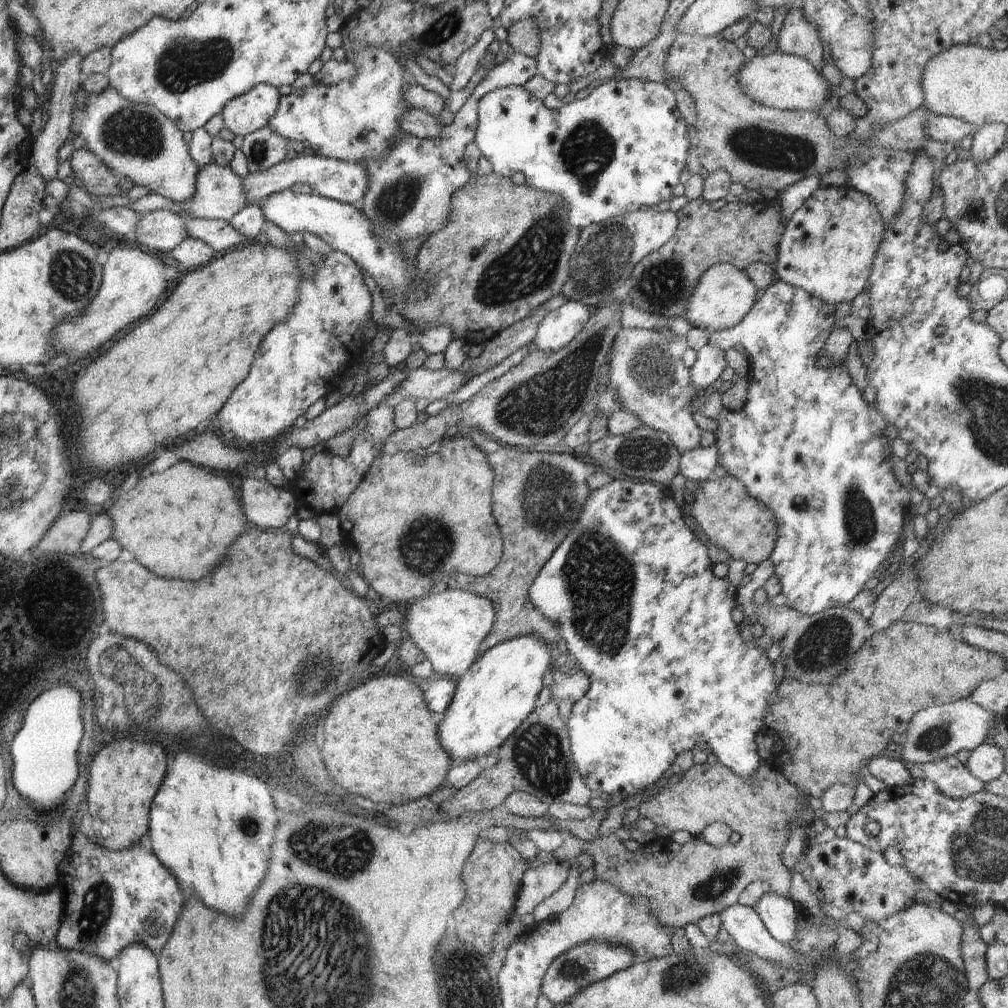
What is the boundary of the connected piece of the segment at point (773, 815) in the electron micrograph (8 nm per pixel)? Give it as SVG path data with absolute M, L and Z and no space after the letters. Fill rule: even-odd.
M772 759L767 761L762 761L762 764L758 766L758 770L756 770L756 774L754 774L754 778L752 778L752 782L748 784L744 778L738 778L738 775L734 774L732 770L729 770L728 767L723 766L721 763L717 763L712 766L712 764L704 763L704 764L696 764L691 770L688 770L686 773L681 775L682 779L680 782L676 783L674 786L670 788L664 789L660 794L654 797L648 798L649 800L644 800L638 806L640 815L644 818L648 818L654 822L657 827L668 828L671 832L676 831L686 831L689 832L693 837L695 837L690 842L680 845L674 842L671 837L669 838L657 838L655 841L651 841L645 845L640 845L638 852L629 852L624 846L622 842L608 842L608 836L602 836L602 838L590 840L589 842L584 842L584 840L580 840L580 838L576 838L576 836L565 836L565 842L562 847L558 848L553 855L559 861L568 861L570 862L573 857L579 856L581 853L587 853L588 855L594 858L594 869L596 873L596 880L604 880L604 882L610 882L614 888L618 888L622 894L626 894L626 896L630 896L630 898L648 898L650 900L650 912L654 914L654 918L656 918L656 922L660 924L660 926L664 926L664 928L672 929L673 927L679 927L680 929L684 929L688 924L697 924L704 916L708 916L708 914L722 913L726 908L729 908L732 905L736 905L738 903L738 898L742 893L742 890L746 889L746 886L749 886L751 883L755 881L766 882L770 888L772 888L772 893L780 896L782 898L786 898L786 900L792 901L790 898L790 886L792 886L791 873L782 865L781 855L784 851L784 846L786 846L786 840L790 838L790 822L794 822L794 824L802 824L802 826L810 827L813 822L816 820L815 812L810 809L806 810L806 806L808 804L804 804L804 796L802 796L802 792L792 783L788 782L781 772L775 767ZM714 822L724 822L727 826L732 828L732 831L738 832L740 834L740 841L731 845L727 843L725 846L716 849L716 846L711 846L707 844L702 838L702 832L704 832L704 828L713 824Z

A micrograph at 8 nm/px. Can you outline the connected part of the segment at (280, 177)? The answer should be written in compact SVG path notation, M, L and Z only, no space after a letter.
M299 154L294 160L285 159L276 166L260 172L260 174L248 174L242 180L241 186L244 186L246 192L246 202L248 205L258 205L260 200L286 189L290 189L296 184L306 184L314 190L316 195L327 197L342 203L359 205L366 194L366 188L370 186L368 172L363 165L344 162L340 160L322 158L322 156L304 156Z

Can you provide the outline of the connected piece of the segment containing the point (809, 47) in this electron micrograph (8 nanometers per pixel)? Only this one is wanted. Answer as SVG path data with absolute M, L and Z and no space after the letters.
M792 6L786 14L785 25L778 36L778 50L806 58L818 74L822 73L827 56L824 54L820 30L806 20L798 6Z

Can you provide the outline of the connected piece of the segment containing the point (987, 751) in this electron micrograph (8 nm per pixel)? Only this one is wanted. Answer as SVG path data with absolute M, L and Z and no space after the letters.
M980 744L969 753L965 768L981 782L988 783L1005 773L1004 751L994 744Z

